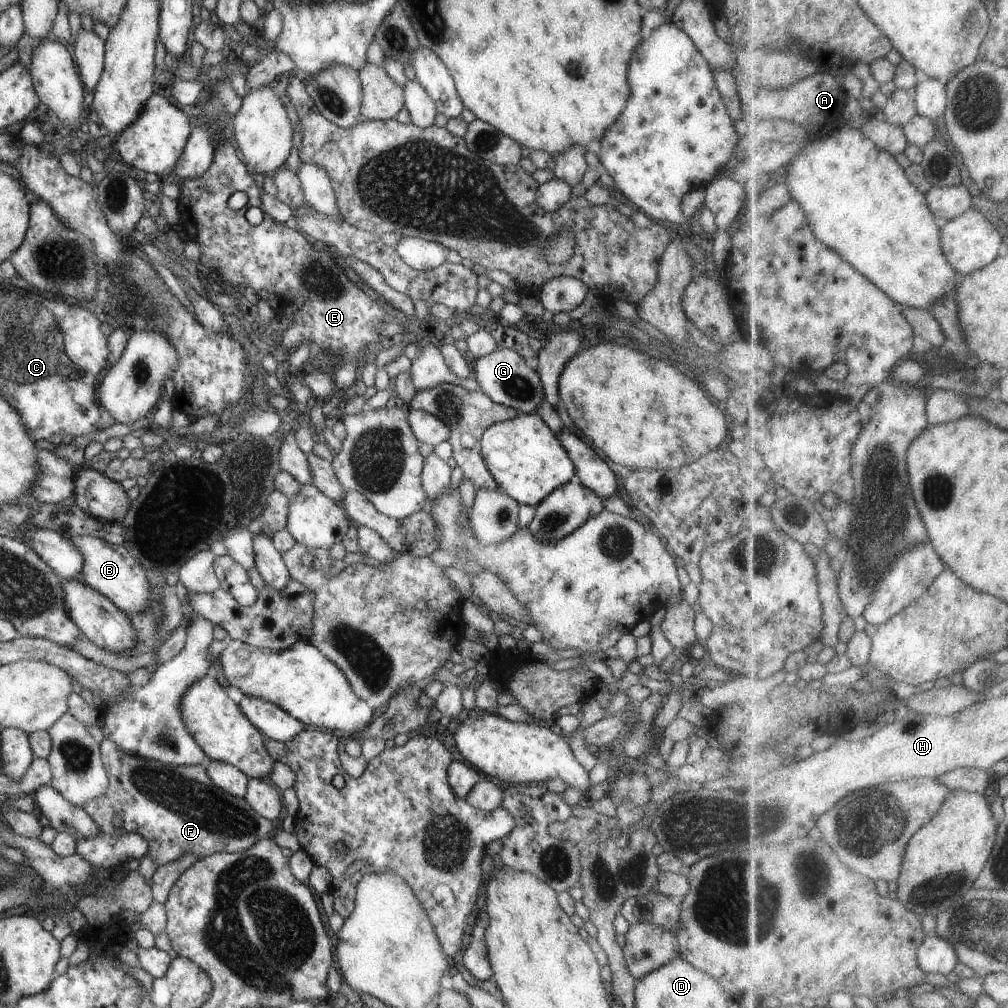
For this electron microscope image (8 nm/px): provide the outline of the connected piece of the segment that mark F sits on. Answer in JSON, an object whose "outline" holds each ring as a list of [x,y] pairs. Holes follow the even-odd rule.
{"outline":[[[104,737],[99,744],[101,760],[108,778],[110,788],[98,800],[90,800],[84,804],[83,810],[96,822],[100,831],[108,836],[121,836],[134,833],[148,840],[149,855],[154,858],[156,868],[180,859],[185,853],[193,853],[199,858],[216,853],[236,853],[248,850],[264,838],[272,838],[274,821],[262,818],[246,803],[244,798],[236,798],[216,788],[206,772],[205,764],[196,766],[168,766],[154,760],[138,758],[132,754],[124,754],[112,740]],[[120,814],[122,824],[114,826],[114,818]]]}

